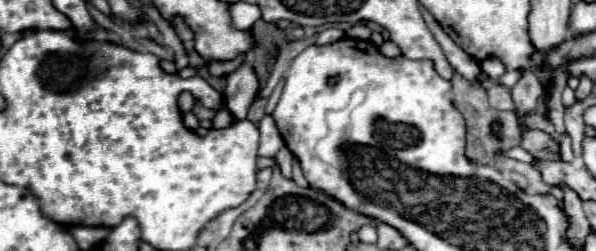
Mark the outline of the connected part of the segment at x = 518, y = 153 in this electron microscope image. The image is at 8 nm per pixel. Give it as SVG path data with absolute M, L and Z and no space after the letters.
M517 146L508 151L500 151L500 154L506 157L517 159L523 162L535 163L536 158L529 154L527 151Z

